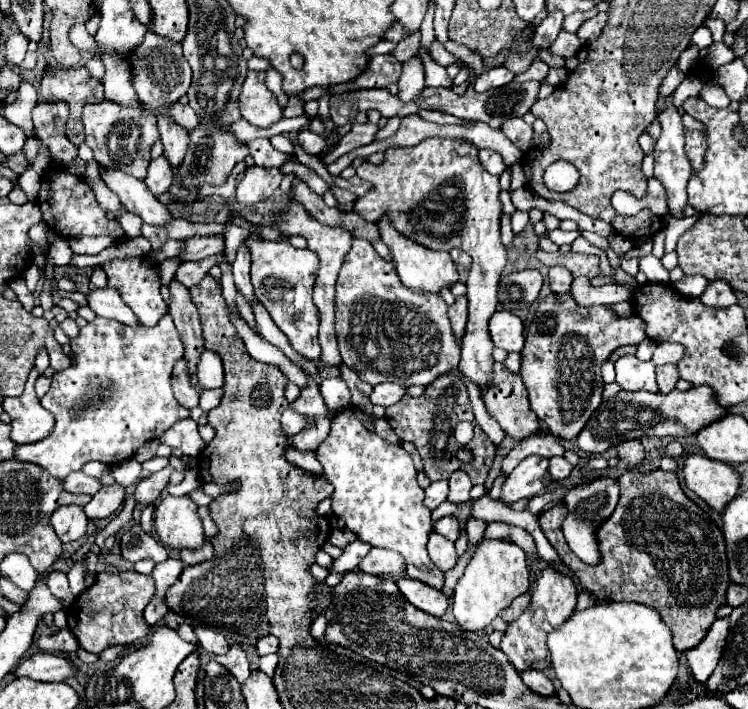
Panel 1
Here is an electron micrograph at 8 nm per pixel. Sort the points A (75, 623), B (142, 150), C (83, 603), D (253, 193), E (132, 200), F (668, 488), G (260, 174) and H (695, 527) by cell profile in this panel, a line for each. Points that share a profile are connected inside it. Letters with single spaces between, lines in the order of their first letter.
A C
B
D G
E
F H

